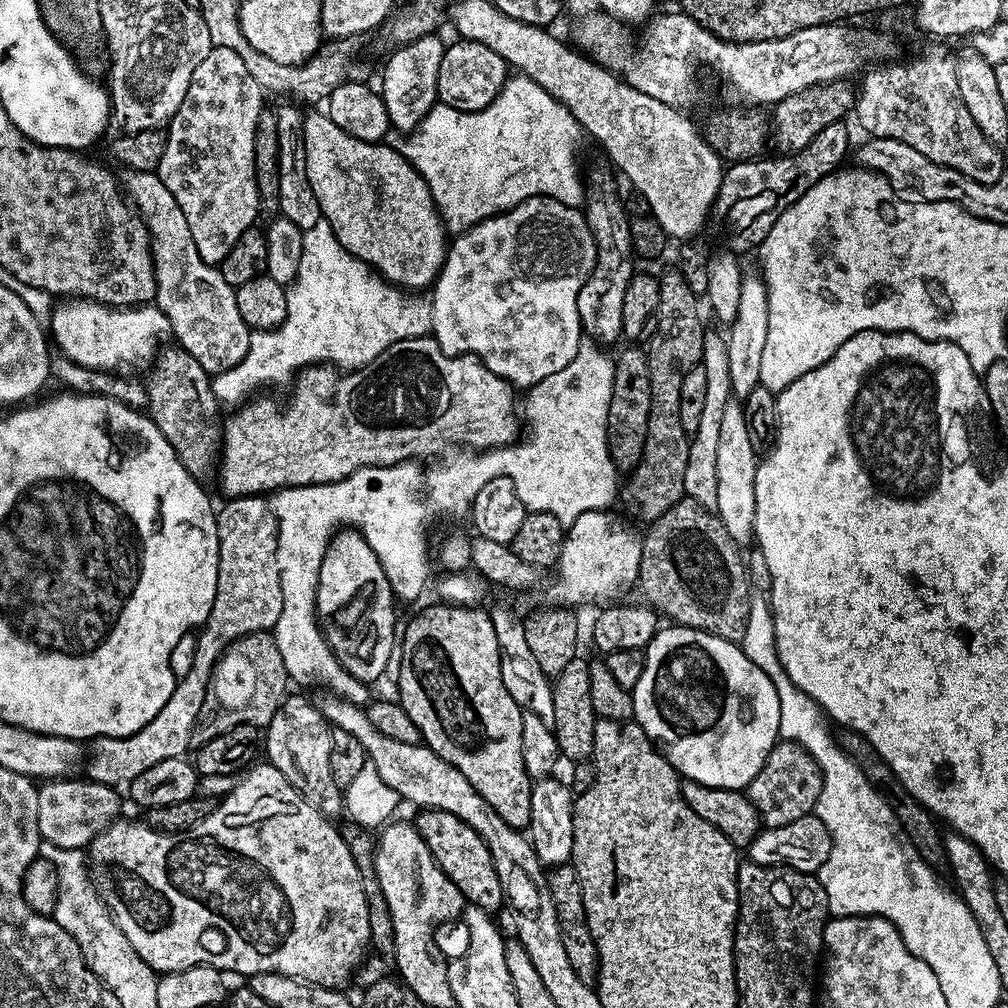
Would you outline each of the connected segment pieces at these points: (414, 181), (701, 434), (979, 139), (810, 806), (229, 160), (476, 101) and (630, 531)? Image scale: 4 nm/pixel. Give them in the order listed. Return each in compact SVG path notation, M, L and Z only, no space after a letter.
M324 110L312 112L309 116L307 113L303 117L302 143L304 145L304 173L310 182L310 190L314 190L314 198L318 198L320 215L327 220L329 226L334 230L338 242L342 242L342 246L347 252L371 264L389 284L397 285L405 290L424 290L424 287L427 289L435 281L436 275L439 274L440 268L444 265L446 255L446 239L444 240L444 236L446 237L446 229L443 220L440 219L440 212L436 208L436 203L432 201L432 191L426 186L426 182L420 177L418 170L404 157L404 153L397 150L393 145L392 149L388 142L371 144L346 134L346 130L334 126L334 122L329 118L327 111Z
M712 330L705 331L702 363L706 370L706 406L702 409L698 430L691 433L688 441L684 496L703 508L714 510L718 506L718 430L722 426L722 410L726 408L732 396L728 341L721 333L719 336Z
M920 56L917 60L908 60L905 64L884 62L873 67L864 85L859 85L854 116L860 119L862 127L868 131L869 137L898 138L898 142L906 142L906 146L914 146L918 154L926 154L934 162L942 166L950 166L966 178L983 184L998 182L1000 175L1006 171L1004 156L999 147L987 140L978 130L974 118L970 118L970 110L966 110L966 102L962 102L962 94L958 94L958 78L951 59L943 60L940 56Z
M780 740L770 750L766 762L762 762L762 770L758 770L758 774L754 774L748 783L746 795L754 810L758 810L761 825L777 828L790 826L790 822L798 822L798 818L809 815L816 807L821 790L822 774L811 754L792 740Z
M211 48L190 78L186 98L167 125L165 153L158 175L182 206L202 262L219 266L230 246L257 223L259 188L255 184L254 132L265 107L265 93L233 50Z
M461 38L456 42L449 43L442 54L442 62L438 66L436 98L439 103L459 112L477 112L490 106L490 102L494 102L496 95L504 89L504 83L510 79L510 67L482 42Z
M611 509L587 511L567 527L556 563L559 580L549 584L547 603L554 606L600 604L617 597L614 595L622 588L633 585L639 579L643 537L615 512Z

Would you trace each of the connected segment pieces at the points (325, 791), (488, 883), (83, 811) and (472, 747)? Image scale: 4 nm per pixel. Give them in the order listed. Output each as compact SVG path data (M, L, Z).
M289 694L278 706L274 718L262 732L262 752L267 763L273 764L291 784L302 793L306 802L314 806L324 816L336 818L345 811L342 789L330 774L330 738L332 728L319 707L304 696Z
M425 808L419 813L420 817L414 820L418 834L422 834L422 842L430 846L430 854L438 862L438 866L454 886L464 895L469 905L481 908L489 914L496 914L506 901L502 894L502 882L498 882L498 874L494 870L494 862L490 858L488 844L483 841L462 818L454 818L454 814L446 814L446 810Z
M52 778L41 783L38 788L38 830L41 841L52 843L64 849L85 849L92 839L111 826L112 821L121 815L120 800L116 797L117 789L110 784L100 784L87 778Z
M443 602L435 603L430 605L429 608L422 609L409 622L408 629L405 632L403 629L402 643L398 648L398 664L400 660L399 704L421 732L422 741L427 748L434 750L434 754L438 754L443 760L450 762L450 766L454 766L460 771L466 778L466 782L470 782L470 786L474 786L474 790L478 790L478 794L482 794L482 798L494 808L498 817L502 818L508 826L519 830L527 829L531 822L531 792L534 781L531 776L526 774L526 766L522 762L522 718L524 717L524 712L518 706L518 702L514 702L514 698L510 698L510 694L502 682L500 647L498 646L498 634L494 634L494 622L491 615L487 611L483 612L483 607L480 606L468 607L466 605Z

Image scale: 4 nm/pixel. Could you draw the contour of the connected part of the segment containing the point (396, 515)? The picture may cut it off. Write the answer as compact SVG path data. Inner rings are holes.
M408 461L390 467L362 467L344 479L334 483L303 484L301 488L282 488L275 493L274 511L280 525L278 534L278 566L280 567L280 585L282 586L282 614L278 614L278 622L274 629L274 639L278 646L278 654L282 654L282 662L288 671L289 681L300 684L321 684L331 695L340 696L352 704L367 705L369 685L363 680L355 680L338 662L336 653L332 651L324 633L314 619L316 610L316 583L320 580L320 567L324 561L324 552L330 543L334 529L349 526L359 530L366 538L367 544L374 550L383 572L390 582L392 593L399 601L412 602L418 599L428 580L428 558L426 556L427 520L420 516L420 502L414 494L418 494L416 472L408 468Z

